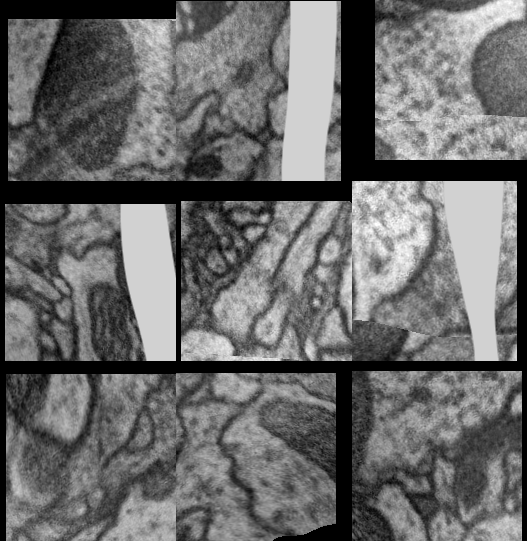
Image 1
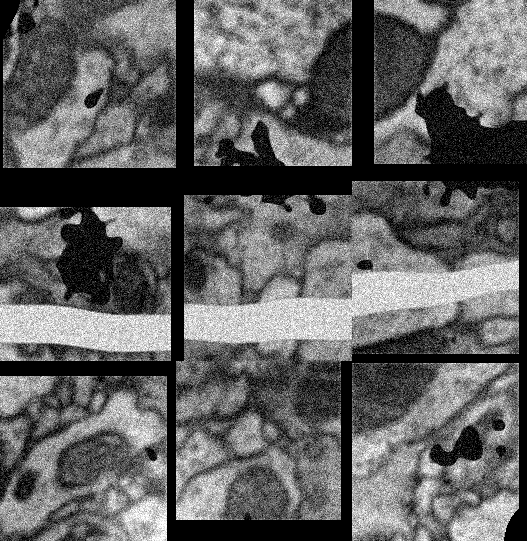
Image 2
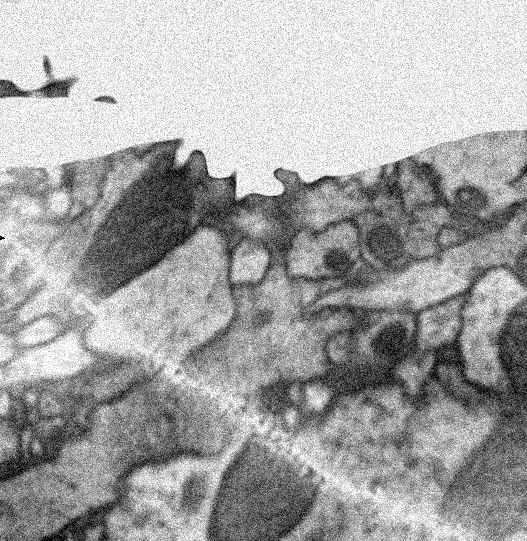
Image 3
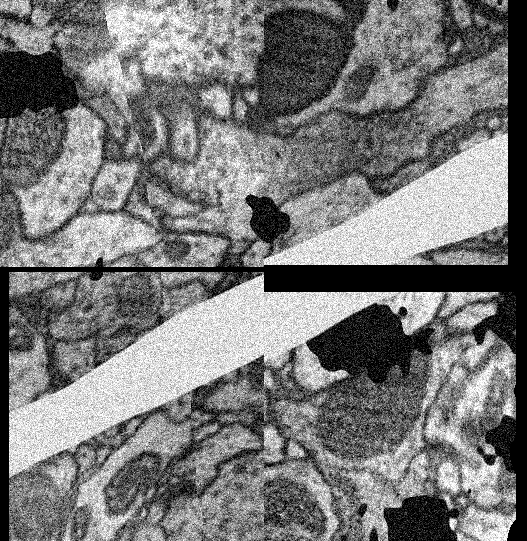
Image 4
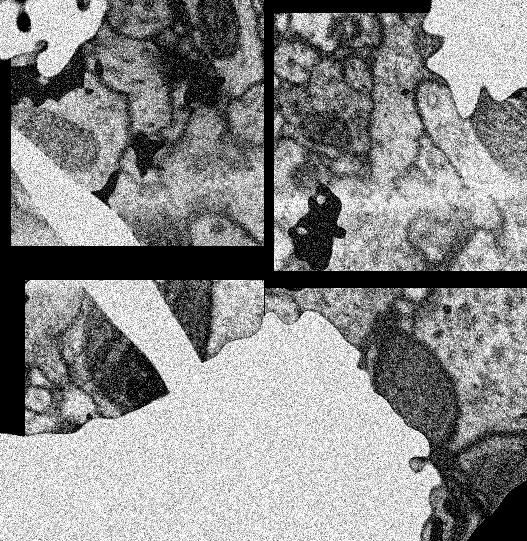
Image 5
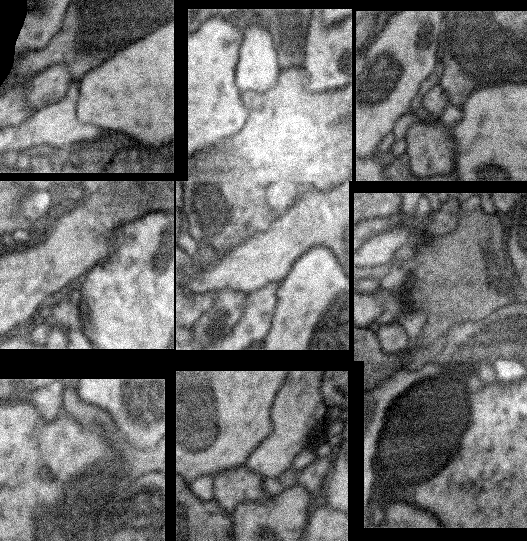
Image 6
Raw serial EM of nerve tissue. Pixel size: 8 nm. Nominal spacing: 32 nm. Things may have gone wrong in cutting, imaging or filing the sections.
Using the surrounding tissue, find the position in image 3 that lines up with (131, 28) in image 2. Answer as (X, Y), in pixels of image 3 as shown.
(465, 421)

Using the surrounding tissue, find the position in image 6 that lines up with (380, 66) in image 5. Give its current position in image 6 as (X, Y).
(307, 206)

